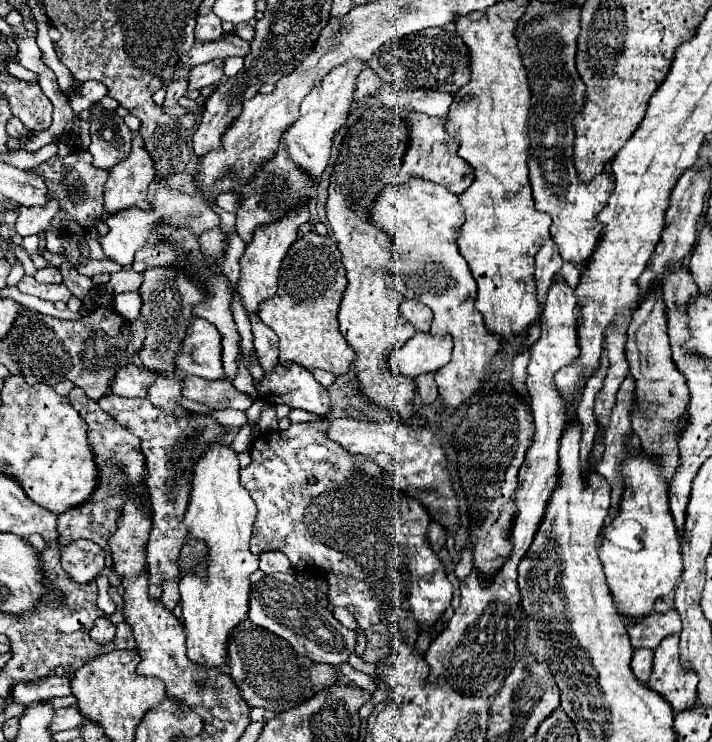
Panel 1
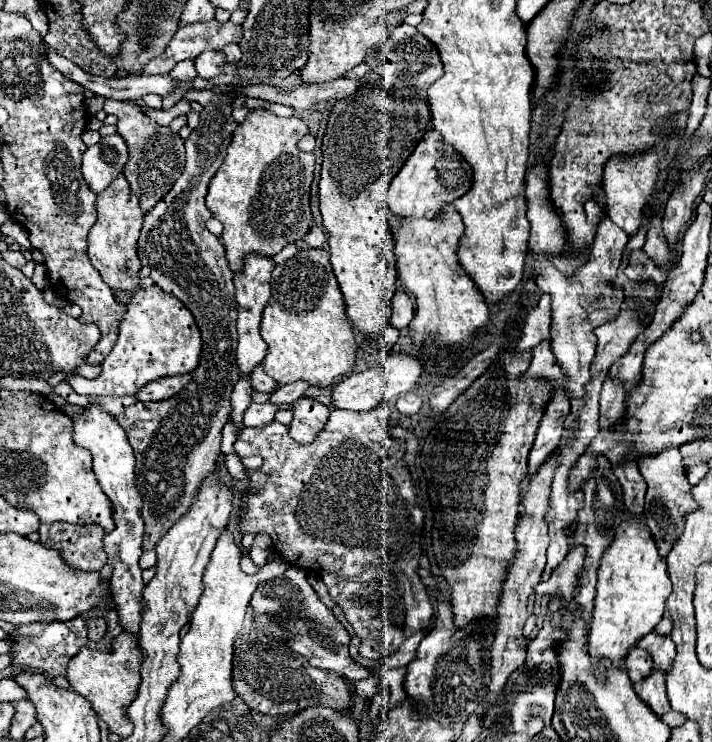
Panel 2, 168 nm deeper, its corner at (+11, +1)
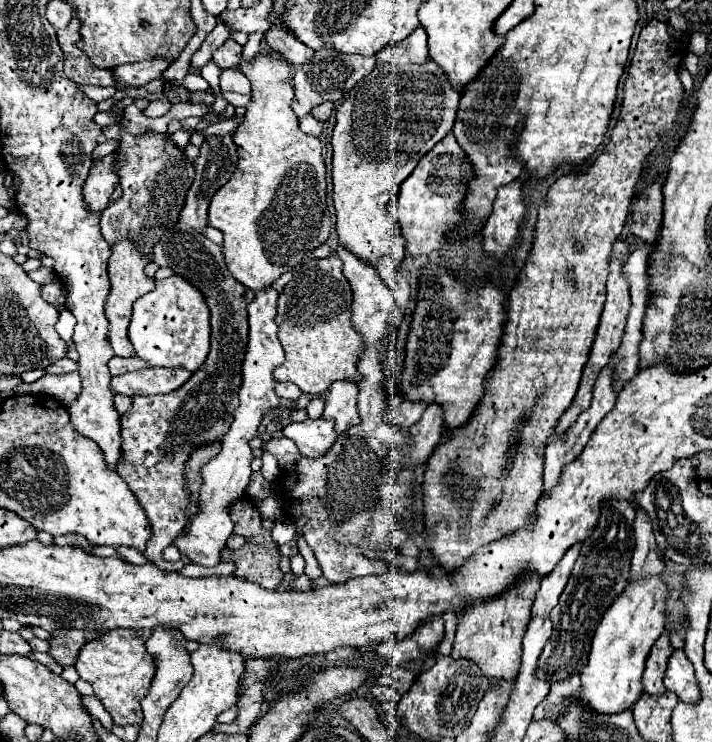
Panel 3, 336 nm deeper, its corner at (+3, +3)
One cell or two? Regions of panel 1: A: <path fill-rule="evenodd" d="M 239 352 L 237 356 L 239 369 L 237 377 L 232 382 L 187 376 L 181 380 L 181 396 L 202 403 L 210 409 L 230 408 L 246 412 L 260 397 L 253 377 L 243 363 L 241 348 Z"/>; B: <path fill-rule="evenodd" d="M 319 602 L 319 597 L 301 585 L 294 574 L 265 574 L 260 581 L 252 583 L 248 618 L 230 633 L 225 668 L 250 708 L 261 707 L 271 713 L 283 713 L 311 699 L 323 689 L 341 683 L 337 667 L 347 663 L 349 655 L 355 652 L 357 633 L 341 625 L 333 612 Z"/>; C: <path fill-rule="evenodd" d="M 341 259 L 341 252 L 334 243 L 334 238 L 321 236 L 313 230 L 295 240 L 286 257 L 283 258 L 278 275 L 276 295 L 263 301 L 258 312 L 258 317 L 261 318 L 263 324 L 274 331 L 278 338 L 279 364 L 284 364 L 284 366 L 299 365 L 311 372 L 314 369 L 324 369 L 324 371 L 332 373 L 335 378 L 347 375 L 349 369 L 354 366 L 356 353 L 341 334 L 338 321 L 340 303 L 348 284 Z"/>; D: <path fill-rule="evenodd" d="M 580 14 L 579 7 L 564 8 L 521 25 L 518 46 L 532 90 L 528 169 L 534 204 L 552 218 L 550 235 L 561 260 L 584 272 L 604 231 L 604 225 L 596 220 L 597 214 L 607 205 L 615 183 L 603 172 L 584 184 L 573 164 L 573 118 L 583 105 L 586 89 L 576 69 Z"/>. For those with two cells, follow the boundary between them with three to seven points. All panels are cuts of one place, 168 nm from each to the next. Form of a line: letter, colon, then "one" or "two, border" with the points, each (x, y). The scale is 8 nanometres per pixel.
A: two, border (230, 383), (241, 393), (245, 393), (253, 402)
B: two, border (247, 618), (254, 624), (266, 628), (286, 640), (302, 655), (317, 662), (336, 667)
C: one
D: one

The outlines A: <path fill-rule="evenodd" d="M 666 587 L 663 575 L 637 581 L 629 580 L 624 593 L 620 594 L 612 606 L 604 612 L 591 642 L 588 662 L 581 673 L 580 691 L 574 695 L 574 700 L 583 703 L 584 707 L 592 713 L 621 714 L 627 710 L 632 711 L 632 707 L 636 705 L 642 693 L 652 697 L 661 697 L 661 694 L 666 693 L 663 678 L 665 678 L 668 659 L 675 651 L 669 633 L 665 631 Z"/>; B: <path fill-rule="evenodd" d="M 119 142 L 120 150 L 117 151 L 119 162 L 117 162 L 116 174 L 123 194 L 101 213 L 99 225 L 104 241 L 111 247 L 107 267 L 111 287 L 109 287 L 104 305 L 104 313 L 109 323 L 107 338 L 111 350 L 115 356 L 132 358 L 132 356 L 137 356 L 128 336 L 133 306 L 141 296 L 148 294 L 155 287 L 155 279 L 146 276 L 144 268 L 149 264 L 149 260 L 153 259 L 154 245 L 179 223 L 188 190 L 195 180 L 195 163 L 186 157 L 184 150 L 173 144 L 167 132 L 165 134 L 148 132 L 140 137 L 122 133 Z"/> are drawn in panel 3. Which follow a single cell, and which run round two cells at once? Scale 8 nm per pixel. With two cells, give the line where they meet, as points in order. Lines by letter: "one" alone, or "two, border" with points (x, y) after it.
A: two, border (665, 632), (654, 642), (646, 658), (641, 677), (643, 692)
B: two, border (111, 247), (119, 240), (129, 240), (148, 260)

